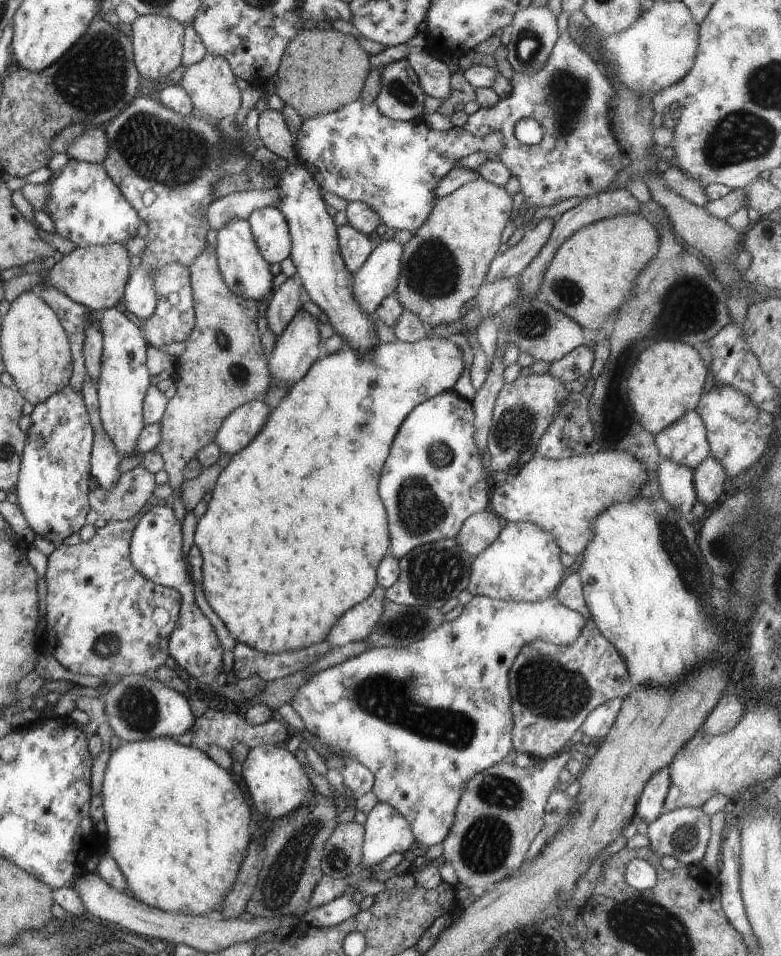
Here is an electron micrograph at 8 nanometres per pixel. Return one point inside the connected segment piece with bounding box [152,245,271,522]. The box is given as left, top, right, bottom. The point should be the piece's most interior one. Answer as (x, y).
(222, 366)

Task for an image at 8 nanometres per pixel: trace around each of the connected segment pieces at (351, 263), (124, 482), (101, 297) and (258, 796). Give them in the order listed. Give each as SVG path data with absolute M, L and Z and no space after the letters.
M351 225L339 226L336 234L341 258L350 274L355 274L372 251L370 240Z
M137 465L135 468L119 475L119 480L115 482L113 488L103 490L101 487L93 488L88 492L88 504L91 511L96 512L96 516L105 521L122 521L131 518L139 513L146 505L152 495L156 484L153 482L153 474L145 468Z
M119 243L75 247L69 254L62 254L45 274L45 278L31 291L40 291L43 286L53 286L73 302L91 311L104 311L121 301L131 266L129 254Z
M261 745L251 748L243 762L241 777L253 806L267 820L279 819L297 809L308 797L312 788L304 768L293 753L280 745Z

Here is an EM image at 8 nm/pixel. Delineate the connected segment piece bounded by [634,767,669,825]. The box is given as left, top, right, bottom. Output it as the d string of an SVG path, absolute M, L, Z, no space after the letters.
M661 768L645 782L635 805L634 816L645 824L661 816L661 804L669 788L668 768Z

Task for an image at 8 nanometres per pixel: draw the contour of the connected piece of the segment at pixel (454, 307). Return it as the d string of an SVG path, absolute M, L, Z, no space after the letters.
M480 176L436 199L427 220L402 244L401 270L395 287L402 310L415 314L428 329L439 324L457 322L461 318L461 306L478 293L488 266L498 252L501 232L511 222L511 208L511 197L505 188L489 184Z

